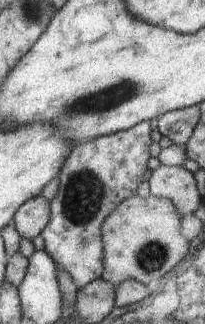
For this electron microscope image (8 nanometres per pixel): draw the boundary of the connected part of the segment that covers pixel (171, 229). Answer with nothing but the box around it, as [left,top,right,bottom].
[103,196,188,287]

